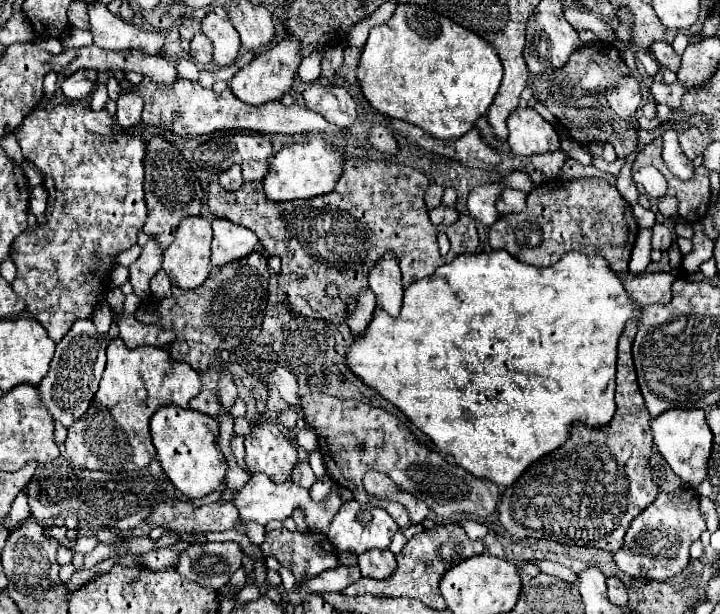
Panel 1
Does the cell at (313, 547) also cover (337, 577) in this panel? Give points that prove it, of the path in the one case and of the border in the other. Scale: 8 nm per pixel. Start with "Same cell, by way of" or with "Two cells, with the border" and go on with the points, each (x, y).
Two cells, with the border (298, 584), (301, 583), (301, 581), (305, 577), (314, 577), (324, 572), (324, 570), (328, 571), (332, 568), (337, 568), (339, 565), (341, 565)

